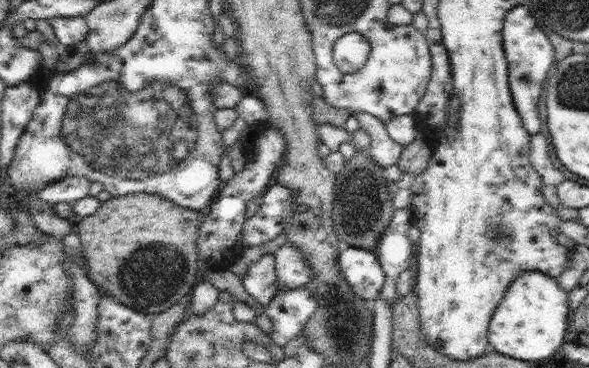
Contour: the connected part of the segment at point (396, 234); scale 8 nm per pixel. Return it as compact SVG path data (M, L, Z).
M409 205L405 208L396 208L391 223L379 237L375 255L382 265L385 273L385 284L381 289L380 297L389 306L396 302L397 281L409 267L413 257L414 242L409 239L409 227L413 222L413 209Z

